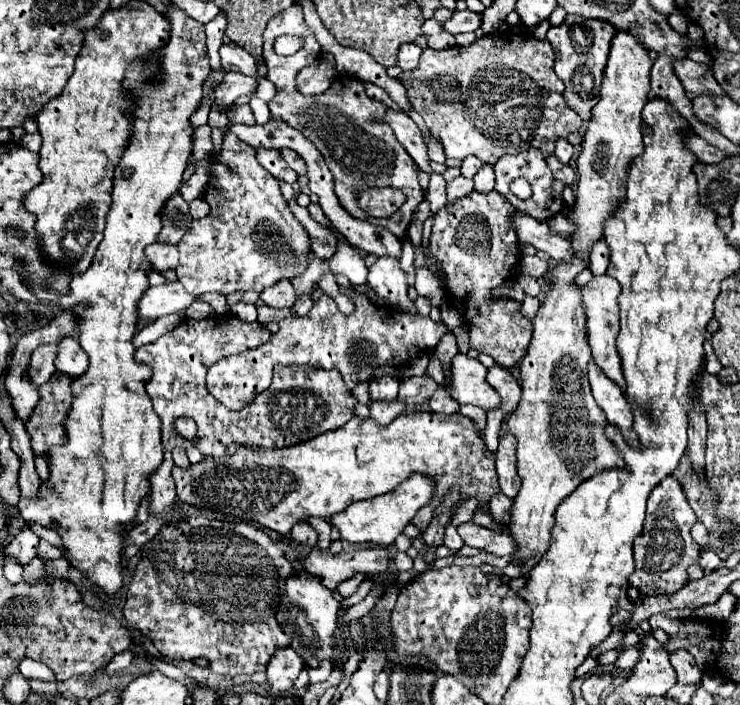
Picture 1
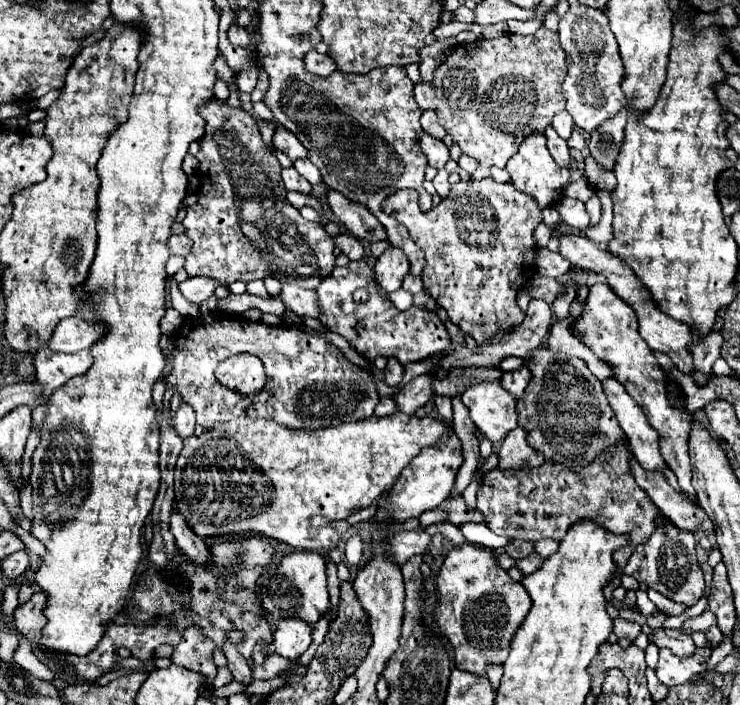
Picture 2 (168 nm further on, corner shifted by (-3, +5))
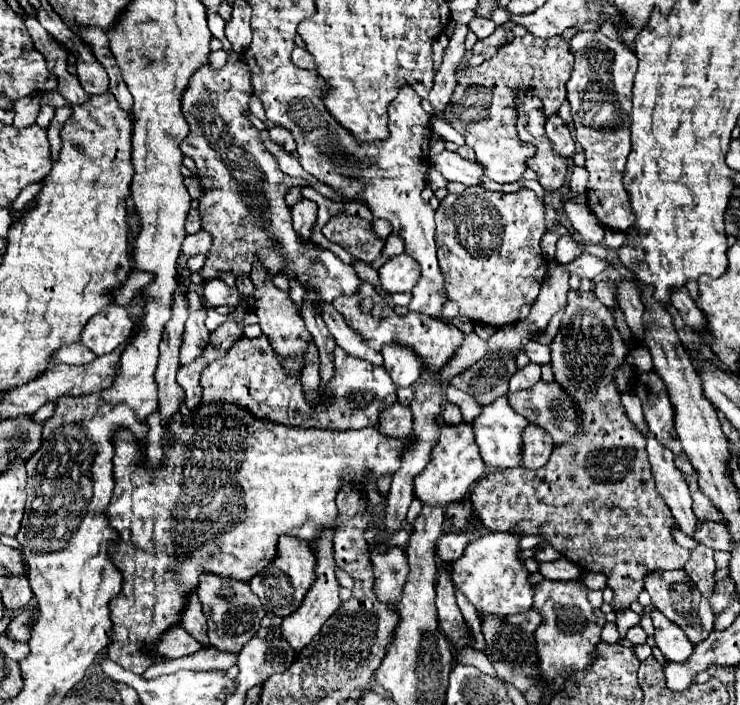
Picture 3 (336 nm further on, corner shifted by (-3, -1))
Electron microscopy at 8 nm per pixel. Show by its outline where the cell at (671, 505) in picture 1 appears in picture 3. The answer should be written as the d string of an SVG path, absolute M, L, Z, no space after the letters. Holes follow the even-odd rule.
M684 570L676 572L656 572L644 580L646 592L652 598L652 604L664 612L668 620L678 624L692 644L698 644L708 636L698 618L700 594L692 580L684 576Z

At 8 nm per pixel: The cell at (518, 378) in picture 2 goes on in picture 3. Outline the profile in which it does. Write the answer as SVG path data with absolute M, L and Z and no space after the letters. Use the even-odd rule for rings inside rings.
M530 362L528 366L520 368L512 380L510 380L510 392L518 392L518 390L528 390L532 388L536 382L540 380L540 366Z

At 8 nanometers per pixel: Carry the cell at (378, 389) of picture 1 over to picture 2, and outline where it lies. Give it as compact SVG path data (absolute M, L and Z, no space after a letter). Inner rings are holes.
M390 358L388 364L386 364L386 368L384 368L384 372L382 372L384 374L384 384L386 386L398 386L402 382L402 372L404 372L402 364Z

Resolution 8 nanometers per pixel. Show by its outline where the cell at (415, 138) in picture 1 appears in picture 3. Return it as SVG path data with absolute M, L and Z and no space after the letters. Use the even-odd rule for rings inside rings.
M444 150L442 154L436 154L430 160L432 160L432 166L450 182L460 182L464 186L480 186L484 178L482 164L466 160L456 152Z

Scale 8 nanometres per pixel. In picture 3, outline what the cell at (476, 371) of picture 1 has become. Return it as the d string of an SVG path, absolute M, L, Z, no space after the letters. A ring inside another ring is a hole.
M502 396L494 400L492 404L482 408L482 414L474 420L474 432L476 432L476 444L480 448L480 454L488 466L494 468L518 468L522 466L522 432L530 422L524 420L524 416L512 412L508 400Z

